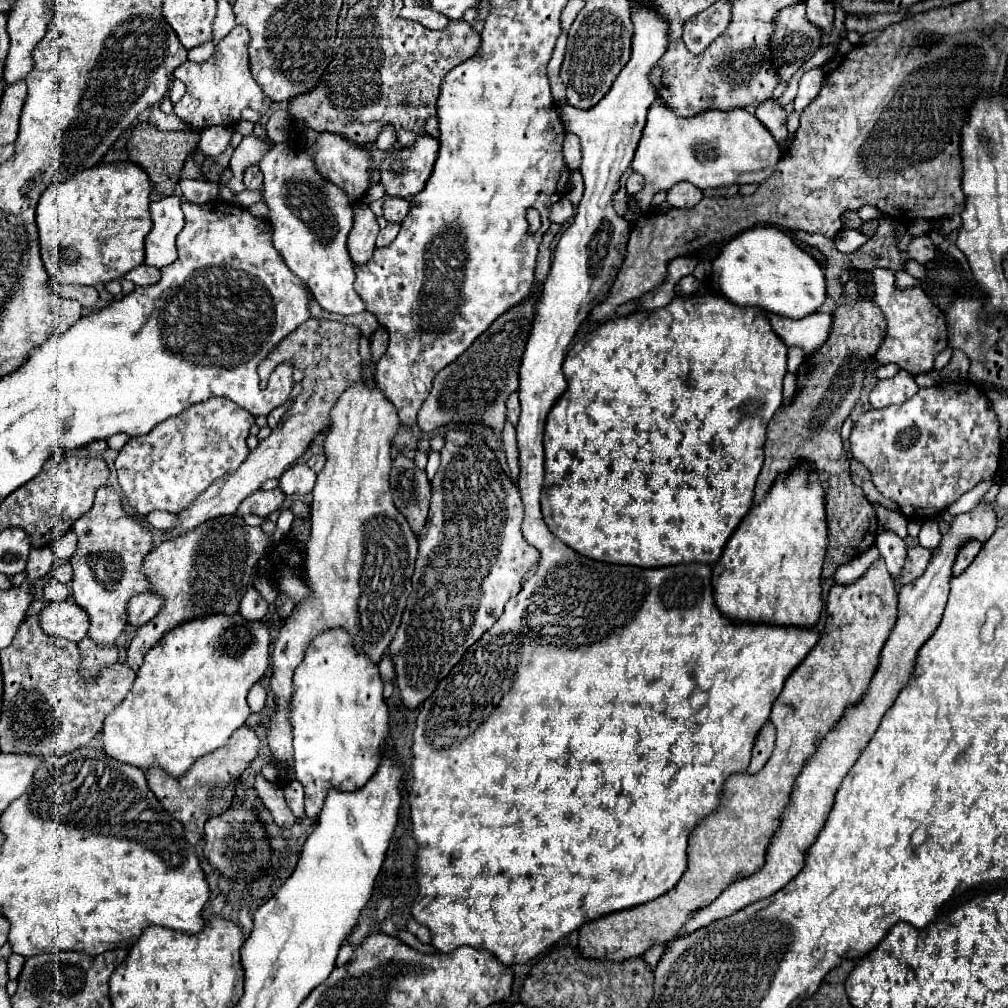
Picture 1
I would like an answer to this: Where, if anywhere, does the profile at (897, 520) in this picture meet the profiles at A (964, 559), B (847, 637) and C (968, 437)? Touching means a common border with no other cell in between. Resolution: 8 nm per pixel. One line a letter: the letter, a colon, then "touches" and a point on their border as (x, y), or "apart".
A: apart
B: apart
C: touches (903, 515)

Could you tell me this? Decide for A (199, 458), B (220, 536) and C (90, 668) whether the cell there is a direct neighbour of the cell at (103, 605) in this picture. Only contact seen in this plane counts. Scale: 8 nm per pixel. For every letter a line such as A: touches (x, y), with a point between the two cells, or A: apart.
A: touches (123, 499)
B: touches (143, 571)
C: touches (98, 644)

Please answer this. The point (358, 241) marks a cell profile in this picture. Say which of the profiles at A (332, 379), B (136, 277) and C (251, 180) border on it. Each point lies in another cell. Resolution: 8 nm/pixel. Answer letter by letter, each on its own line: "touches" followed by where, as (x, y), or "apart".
A: apart
B: apart
C: apart

